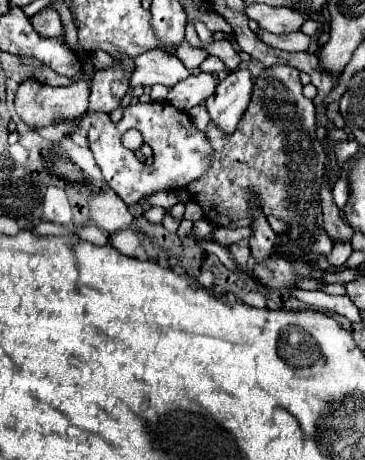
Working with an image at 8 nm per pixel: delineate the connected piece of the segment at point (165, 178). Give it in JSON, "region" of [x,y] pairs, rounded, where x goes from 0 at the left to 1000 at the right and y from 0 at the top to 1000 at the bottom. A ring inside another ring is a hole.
{"region":[[[408,222],[370,226],[337,239],[337,257],[315,270],[293,248],[255,248],[244,274],[244,322],[282,374],[293,400],[326,422],[342,443],[370,443],[392,426],[441,413],[485,413],[551,387],[589,348],[589,326],[562,287],[551,287],[518,257],[512,243],[458,226],[458,222]],[[353,278],[386,287],[397,313],[419,322],[419,352],[392,357],[359,326],[332,313],[332,291]]]}

